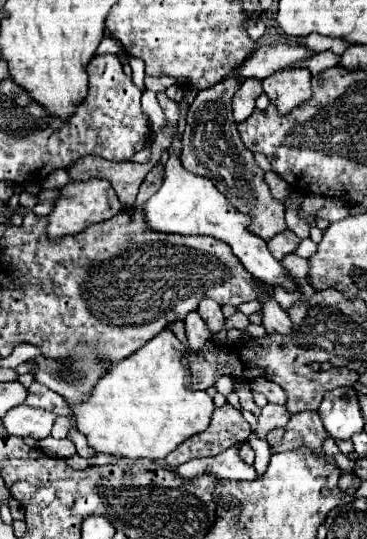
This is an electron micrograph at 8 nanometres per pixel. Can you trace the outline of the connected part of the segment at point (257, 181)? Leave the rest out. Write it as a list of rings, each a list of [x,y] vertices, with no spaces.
[[[223,77],[213,87],[201,89],[197,93],[187,113],[181,163],[187,171],[211,179],[213,185],[227,197],[227,201],[239,213],[251,217],[249,231],[267,241],[267,237],[273,237],[287,229],[285,205],[271,197],[269,187],[263,179],[265,171],[257,167],[253,153],[239,139],[239,131],[237,131],[237,123],[233,119],[233,107],[231,107],[231,99],[239,87],[241,87],[241,81],[237,77]]]

